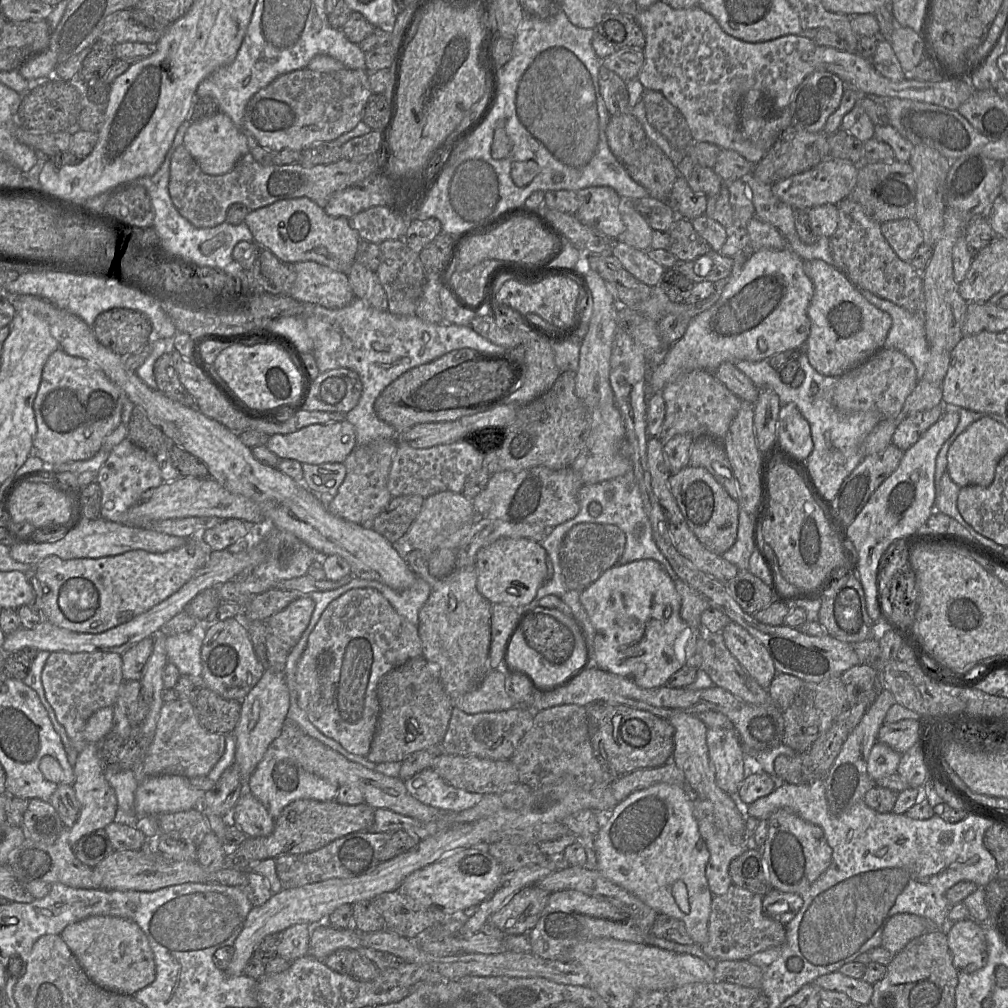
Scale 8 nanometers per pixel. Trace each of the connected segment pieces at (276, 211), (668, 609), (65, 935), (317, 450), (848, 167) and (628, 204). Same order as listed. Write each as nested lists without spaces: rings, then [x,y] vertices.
[[[307,197],[282,199],[250,210],[244,222],[250,229],[255,243],[267,248],[287,264],[315,261],[348,274],[355,262],[360,236],[349,225],[349,219],[328,215],[324,208]]]
[[[653,559],[635,560],[625,564],[615,564],[606,569],[594,582],[580,592],[580,601],[594,628],[594,661],[593,665],[607,672],[632,680],[642,688],[656,688],[667,684],[669,677],[686,665],[686,661],[697,650],[697,641],[700,631],[690,627],[680,615],[681,597],[678,594],[674,581],[670,578],[663,566]]]
[[[91,916],[67,925],[60,936],[97,986],[111,992],[132,995],[156,978],[156,965],[149,940],[132,920],[115,916]]]
[[[347,420],[325,424],[312,424],[289,434],[268,437],[266,447],[279,459],[293,459],[301,464],[343,463],[357,446],[356,431]]]
[[[827,157],[813,168],[772,184],[773,194],[795,210],[807,211],[825,204],[838,204],[853,191],[859,166]]]
[[[621,198],[620,215],[625,225],[621,240],[635,249],[647,251],[651,249],[653,230],[634,209],[633,200]]]

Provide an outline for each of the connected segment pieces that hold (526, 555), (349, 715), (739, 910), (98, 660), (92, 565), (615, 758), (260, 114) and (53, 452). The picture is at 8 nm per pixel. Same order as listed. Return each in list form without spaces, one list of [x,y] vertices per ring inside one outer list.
[[[500,538],[477,553],[476,587],[491,604],[504,603],[515,608],[526,608],[537,590],[546,581],[546,550],[529,538]]]
[[[350,589],[325,608],[308,637],[296,669],[298,705],[322,734],[337,741],[348,752],[366,757],[380,711],[377,696],[380,678],[408,660],[420,656],[422,644],[416,625],[400,616],[376,589]]]
[[[734,884],[723,895],[713,895],[708,923],[708,938],[701,945],[710,962],[747,960],[758,952],[785,943],[785,926],[764,916],[762,899],[762,896]]]
[[[51,652],[42,670],[41,677],[47,701],[53,708],[58,722],[65,728],[73,747],[80,752],[87,744],[84,739],[84,728],[88,719],[101,708],[113,707],[117,700],[119,690],[124,682],[122,656],[117,653],[104,652]]]
[[[199,536],[187,538],[185,545],[165,553],[132,550],[115,556],[69,560],[48,556],[35,565],[35,574],[44,587],[40,614],[43,620],[59,628],[80,633],[102,633],[147,612],[177,592],[205,565],[207,558],[208,549]]]
[[[594,701],[585,708],[595,756],[611,778],[619,778],[639,769],[656,768],[672,759],[675,729],[668,719],[607,701]]]
[[[305,67],[277,77],[254,94],[246,105],[244,128],[253,134],[258,145],[271,152],[283,149],[302,151],[319,142],[334,141],[354,129],[363,119],[364,108],[372,94],[367,69],[345,67],[332,72],[319,72]]]
[[[61,349],[54,351],[43,367],[34,401],[37,434],[33,441],[33,454],[47,466],[94,457],[102,448],[105,438],[122,422],[126,398],[125,393],[97,366],[68,355]]]

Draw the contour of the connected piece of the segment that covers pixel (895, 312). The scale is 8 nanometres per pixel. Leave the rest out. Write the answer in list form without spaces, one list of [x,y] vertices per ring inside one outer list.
[[[857,287],[857,289],[869,303],[888,313],[892,318],[892,326],[883,348],[895,349],[906,355],[916,368],[918,381],[922,380],[930,358],[923,309],[920,314],[912,314],[863,288]]]

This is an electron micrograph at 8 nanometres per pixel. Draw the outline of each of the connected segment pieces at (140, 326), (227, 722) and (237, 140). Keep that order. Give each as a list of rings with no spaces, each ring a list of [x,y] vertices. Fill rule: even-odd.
[[[113,308],[100,313],[92,330],[103,346],[120,356],[137,353],[154,336],[149,317],[127,308]]]
[[[206,687],[193,706],[199,723],[211,733],[233,733],[240,719],[241,701],[225,699]]]
[[[220,111],[211,117],[192,121],[185,133],[183,145],[205,174],[215,176],[231,171],[241,157],[250,151],[246,135],[228,115]]]

